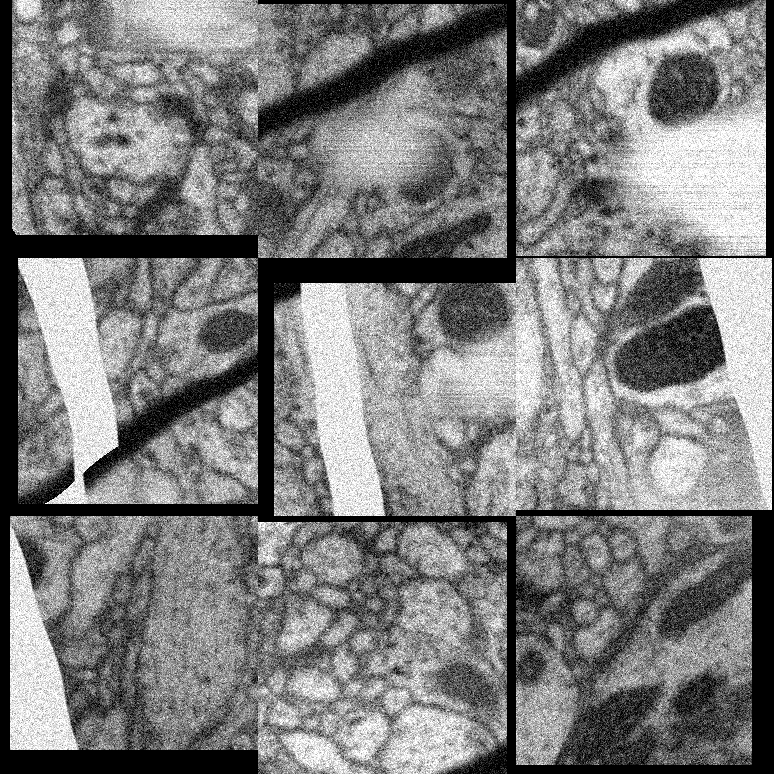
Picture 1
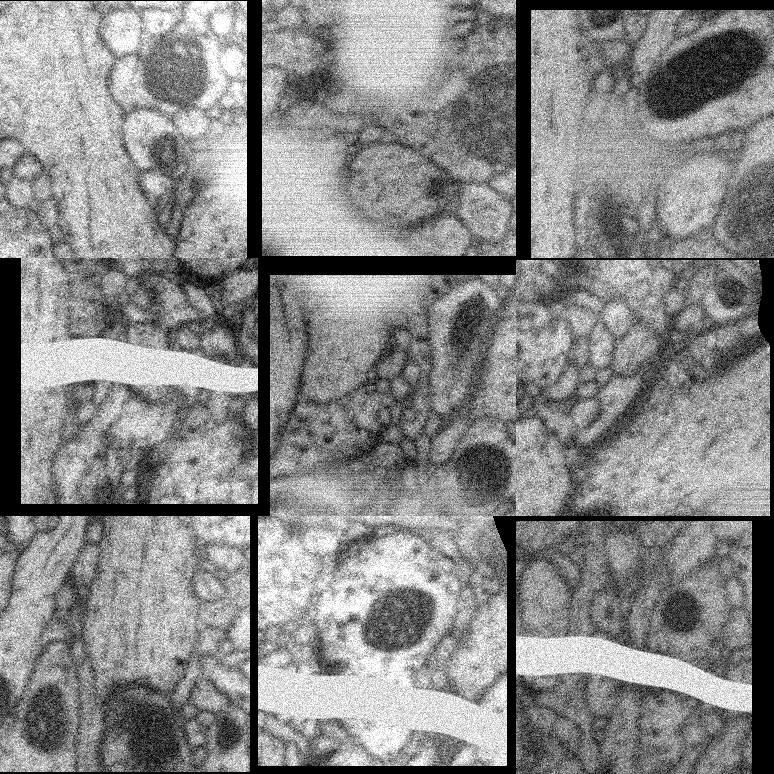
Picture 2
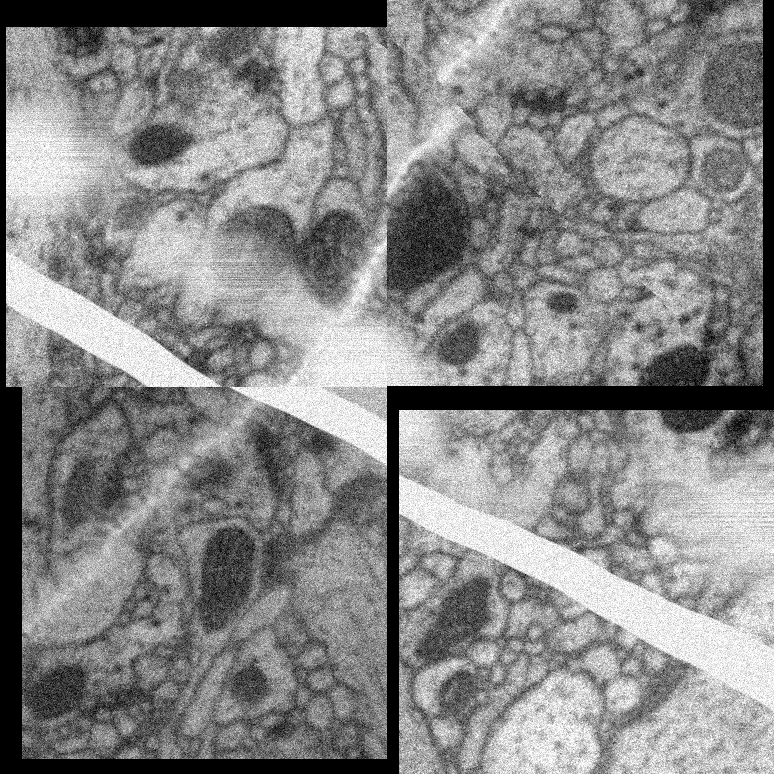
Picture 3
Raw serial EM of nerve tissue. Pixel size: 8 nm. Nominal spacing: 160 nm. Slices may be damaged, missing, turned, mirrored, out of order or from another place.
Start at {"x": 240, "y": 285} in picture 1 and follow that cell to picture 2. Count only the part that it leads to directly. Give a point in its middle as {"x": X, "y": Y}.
{"x": 145, "y": 743}

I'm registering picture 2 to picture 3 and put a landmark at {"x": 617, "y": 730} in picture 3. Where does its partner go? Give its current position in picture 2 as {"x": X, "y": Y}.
{"x": 591, "y": 452}

